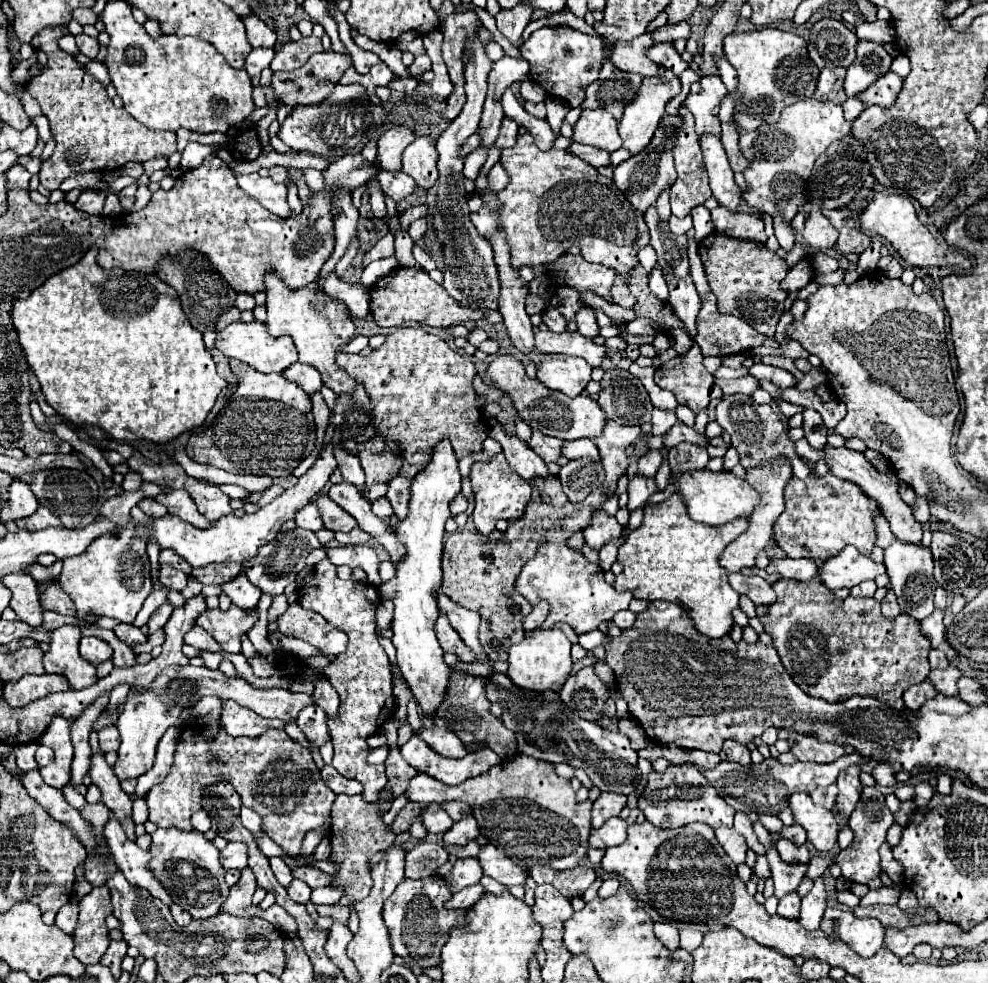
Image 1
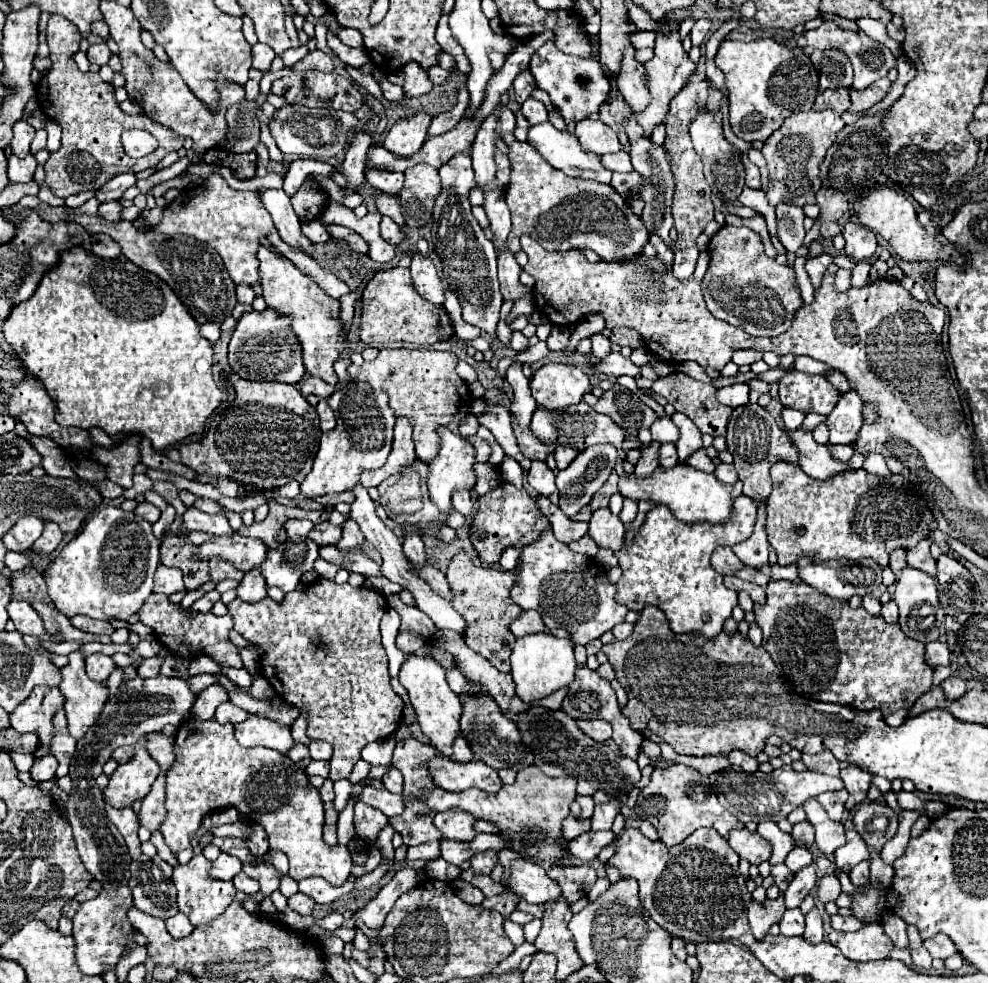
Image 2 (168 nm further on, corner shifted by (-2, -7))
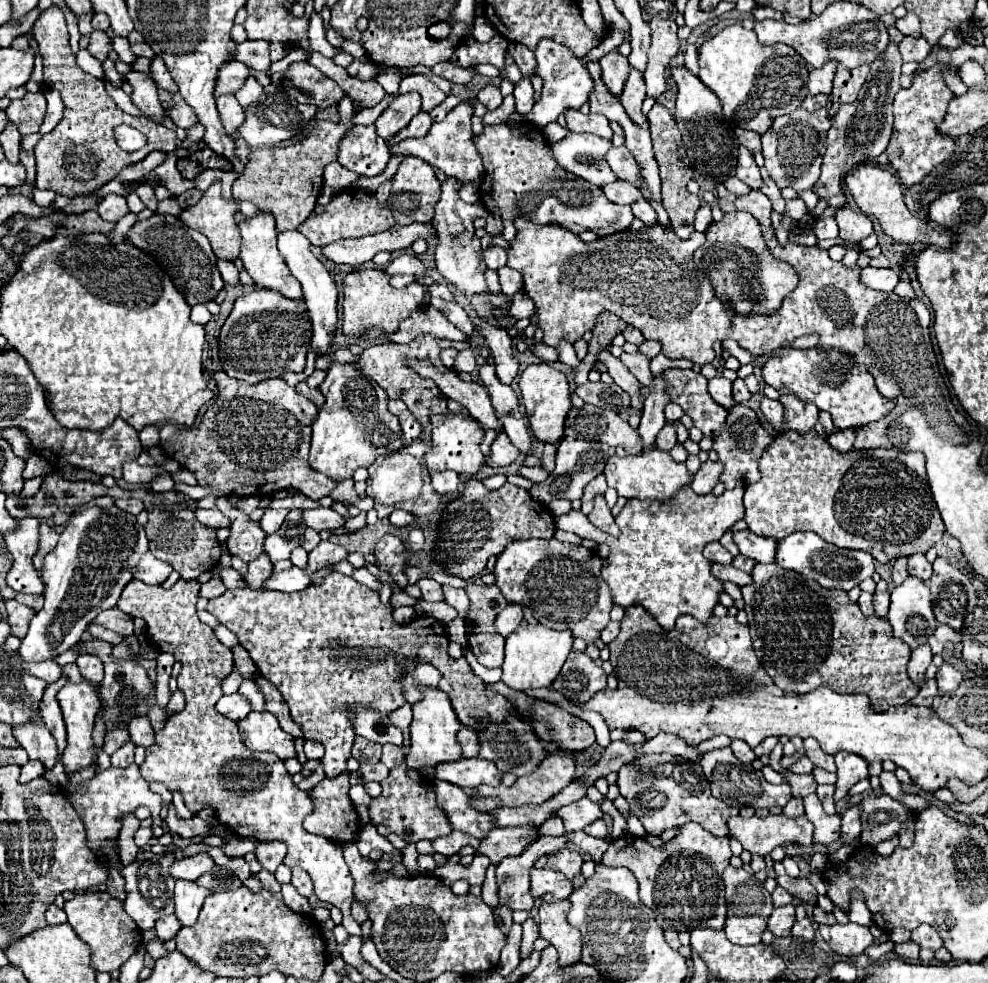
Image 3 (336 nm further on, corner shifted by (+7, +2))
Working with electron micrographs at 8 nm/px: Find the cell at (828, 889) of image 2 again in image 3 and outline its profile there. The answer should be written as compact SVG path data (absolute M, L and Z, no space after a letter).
M780 861L774 863L774 871L776 871L776 881L780 887L784 887L788 893L796 895L804 903L812 903L812 905L816 903L816 889L810 883L810 879L790 879Z

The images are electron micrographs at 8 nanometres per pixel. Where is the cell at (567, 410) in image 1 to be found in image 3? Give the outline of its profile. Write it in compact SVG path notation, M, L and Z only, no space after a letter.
M584 405L582 409L570 407L564 421L564 435L604 441L610 447L622 445L630 455L642 453L636 429L622 421L616 411L606 411L594 405Z

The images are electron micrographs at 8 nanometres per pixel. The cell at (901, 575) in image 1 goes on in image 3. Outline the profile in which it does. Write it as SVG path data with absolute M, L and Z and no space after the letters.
M908 575L900 587L894 587L890 595L888 621L892 633L912 649L928 641L938 621L932 613L930 589L922 579Z

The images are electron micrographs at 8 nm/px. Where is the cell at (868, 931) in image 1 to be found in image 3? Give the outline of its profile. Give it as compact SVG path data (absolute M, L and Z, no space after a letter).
M856 923L820 925L818 931L838 955L862 955L870 945L874 945L874 935L870 929Z

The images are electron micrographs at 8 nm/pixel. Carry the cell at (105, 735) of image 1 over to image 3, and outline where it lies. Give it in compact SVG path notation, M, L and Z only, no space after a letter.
M128 741L128 743L124 743L110 759L112 759L112 765L114 767L128 767L132 761L134 761L134 743L132 741Z

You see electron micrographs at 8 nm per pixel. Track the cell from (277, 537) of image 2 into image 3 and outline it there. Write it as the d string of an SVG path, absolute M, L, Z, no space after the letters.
M218 497L216 507L230 519L230 537L226 541L228 551L232 555L238 555L246 563L250 559L256 559L264 551L262 543L266 537L260 523L252 521L250 515L246 515L244 511L232 507L226 497Z

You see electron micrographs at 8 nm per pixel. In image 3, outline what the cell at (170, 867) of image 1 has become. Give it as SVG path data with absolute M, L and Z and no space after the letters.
M176 879L174 901L176 901L176 917L182 925L194 925L198 913L202 909L204 899L210 895L210 889L200 887L196 881Z

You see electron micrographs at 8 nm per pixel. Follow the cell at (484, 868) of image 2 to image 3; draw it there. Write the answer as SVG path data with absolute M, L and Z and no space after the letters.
M536 827L492 829L488 837L480 841L474 855L486 855L494 865L498 865L506 857L520 855L530 839L536 839Z

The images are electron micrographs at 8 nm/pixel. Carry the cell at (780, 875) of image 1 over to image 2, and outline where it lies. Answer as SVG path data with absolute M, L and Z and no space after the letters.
M779 896L777 900L767 898L762 904L752 901L747 908L747 918L755 940L763 940L769 928L783 918L783 912L785 912L783 896Z

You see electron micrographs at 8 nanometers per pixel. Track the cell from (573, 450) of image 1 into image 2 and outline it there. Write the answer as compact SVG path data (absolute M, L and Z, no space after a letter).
M557 446L555 448L555 460L557 460L557 470L563 470L563 468L567 468L571 462L573 462L573 458L577 456L579 452L575 450L575 448L567 448L567 446Z

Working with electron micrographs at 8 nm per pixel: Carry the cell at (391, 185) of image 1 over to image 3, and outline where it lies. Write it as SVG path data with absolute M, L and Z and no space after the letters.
M354 125L340 141L338 163L358 175L376 177L386 169L388 161L388 143L376 135L374 125Z

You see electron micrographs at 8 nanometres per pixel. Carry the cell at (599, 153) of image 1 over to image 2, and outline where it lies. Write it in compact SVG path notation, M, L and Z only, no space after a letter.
M621 150L617 154L605 154L603 156L603 166L609 168L611 172L633 172L629 154L625 150Z

